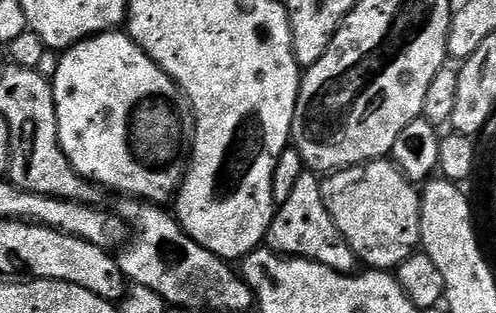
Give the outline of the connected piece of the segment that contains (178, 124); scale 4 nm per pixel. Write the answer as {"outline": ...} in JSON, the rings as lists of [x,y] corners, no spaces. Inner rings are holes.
{"outline":[[[120,29],[105,31],[103,35],[94,35],[91,39],[84,39],[73,47],[69,47],[59,56],[59,59],[60,64],[57,65],[56,72],[50,75],[50,82],[58,117],[60,147],[66,153],[70,165],[82,178],[88,180],[89,183],[95,183],[97,188],[109,187],[110,190],[117,191],[117,196],[120,197],[131,197],[157,205],[167,204],[167,199],[169,202],[179,191],[180,184],[184,182],[184,174],[188,171],[188,161],[192,154],[192,138],[196,130],[196,116],[192,114],[192,106],[184,95],[184,91],[127,33]]]}

